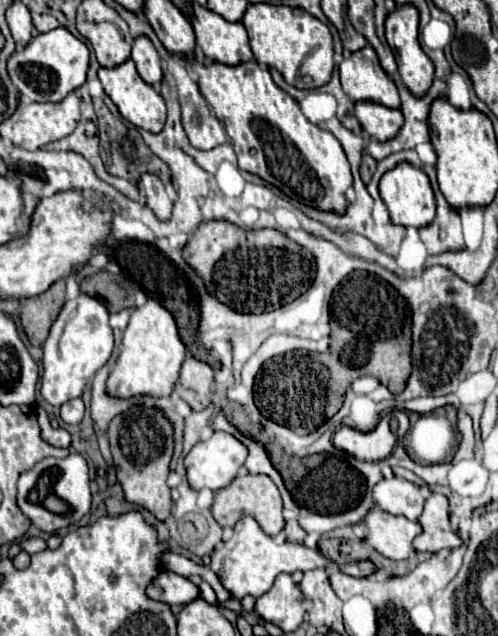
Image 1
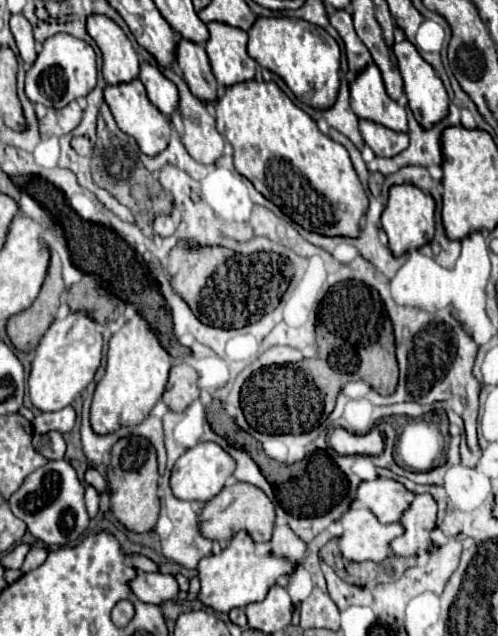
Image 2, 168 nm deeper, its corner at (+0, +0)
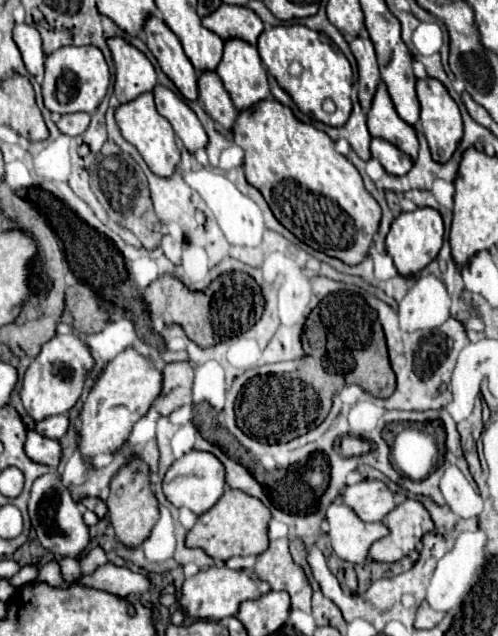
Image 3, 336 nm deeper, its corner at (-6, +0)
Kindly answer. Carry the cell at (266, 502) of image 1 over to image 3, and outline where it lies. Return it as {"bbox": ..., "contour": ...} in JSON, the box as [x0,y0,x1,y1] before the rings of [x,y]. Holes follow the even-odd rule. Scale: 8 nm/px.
{"bbox":[186,488,270,562],"contour":[[[228,488],[222,498],[204,514],[198,516],[194,528],[186,534],[188,548],[202,548],[210,558],[226,562],[232,556],[260,556],[268,548],[270,510],[256,498]]]}

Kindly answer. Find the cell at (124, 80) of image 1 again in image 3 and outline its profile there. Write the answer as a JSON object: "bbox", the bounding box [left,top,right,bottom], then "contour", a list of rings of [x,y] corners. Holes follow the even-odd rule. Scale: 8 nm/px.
{"bbox":[116,92,180,178],"contour":[[[148,92],[128,104],[118,106],[116,108],[116,122],[118,122],[120,134],[124,136],[124,140],[130,142],[140,152],[140,156],[144,158],[148,168],[160,178],[170,178],[176,172],[176,166],[180,162],[180,150],[176,146],[176,136],[174,136],[170,122],[158,114],[152,98],[154,96]]]}

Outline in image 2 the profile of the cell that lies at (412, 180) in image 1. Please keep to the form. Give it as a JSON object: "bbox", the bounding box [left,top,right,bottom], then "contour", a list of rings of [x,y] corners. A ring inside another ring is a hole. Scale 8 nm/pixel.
{"bbox":[382,184,434,256],"contour":[[[394,184],[382,212],[382,228],[388,234],[388,246],[396,256],[428,244],[434,238],[434,198],[414,184]]]}

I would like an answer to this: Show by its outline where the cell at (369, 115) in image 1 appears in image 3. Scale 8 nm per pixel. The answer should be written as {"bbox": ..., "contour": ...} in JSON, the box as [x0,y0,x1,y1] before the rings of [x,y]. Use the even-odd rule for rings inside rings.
{"bbox":[370,138,412,176],"contour":[[[372,138],[370,148],[372,148],[372,158],[376,158],[384,166],[384,170],[392,176],[404,176],[412,168],[412,160],[386,140]]]}

